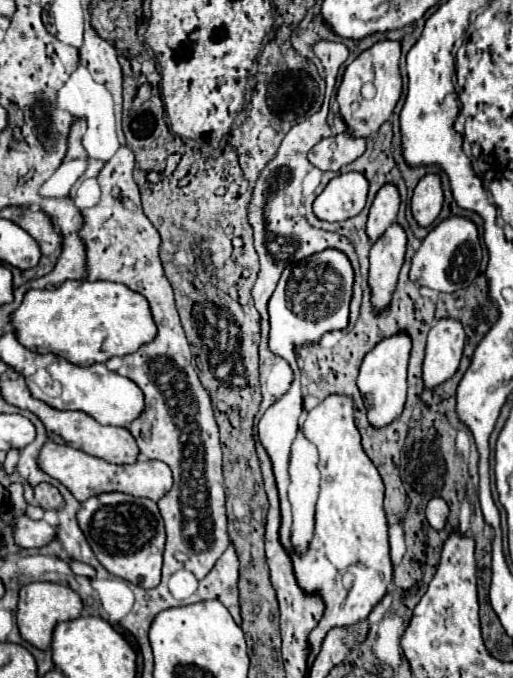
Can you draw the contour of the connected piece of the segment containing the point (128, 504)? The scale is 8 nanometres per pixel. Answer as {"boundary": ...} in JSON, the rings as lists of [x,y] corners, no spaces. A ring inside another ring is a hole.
{"boundary":[[[119,491],[103,493],[81,503],[77,521],[99,563],[109,573],[143,589],[159,585],[165,547],[165,525],[155,501]]]}

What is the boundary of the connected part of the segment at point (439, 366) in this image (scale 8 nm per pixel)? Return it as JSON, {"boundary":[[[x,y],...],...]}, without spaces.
{"boundary":[[[439,319],[427,337],[423,363],[425,387],[435,387],[451,379],[459,367],[465,345],[465,329],[459,319]]]}

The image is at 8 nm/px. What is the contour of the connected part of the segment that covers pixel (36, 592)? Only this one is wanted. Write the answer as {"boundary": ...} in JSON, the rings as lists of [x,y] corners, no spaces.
{"boundary":[[[29,583],[29,585],[21,587],[21,591],[19,591],[17,625],[19,625],[21,637],[27,643],[35,645],[37,649],[49,649],[55,625],[61,621],[77,619],[81,615],[81,611],[83,611],[83,601],[73,589],[69,589],[65,585],[57,585],[57,583]]]}

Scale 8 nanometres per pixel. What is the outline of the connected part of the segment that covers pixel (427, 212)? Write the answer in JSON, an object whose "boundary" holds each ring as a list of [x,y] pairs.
{"boundary":[[[427,173],[425,177],[421,177],[411,197],[413,217],[421,227],[427,227],[437,219],[441,205],[443,205],[441,177],[437,173]]]}

